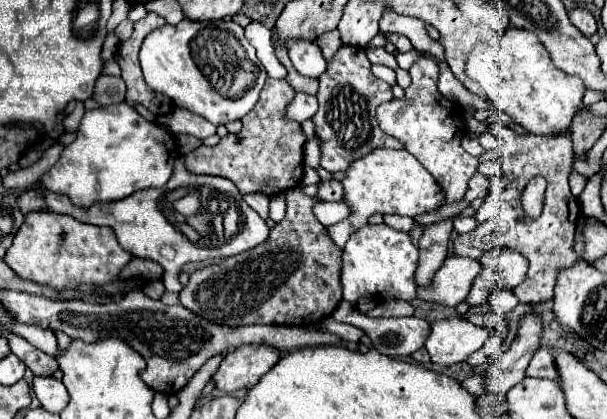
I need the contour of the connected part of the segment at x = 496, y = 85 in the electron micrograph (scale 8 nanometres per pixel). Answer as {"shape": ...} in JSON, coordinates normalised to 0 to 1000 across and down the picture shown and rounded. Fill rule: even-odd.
{"shape":[[[840,64],[834,74],[824,107],[794,107],[794,103],[784,107],[771,136],[768,179],[794,208],[797,227],[814,251],[814,265],[834,270],[843,284],[843,294],[863,303],[867,313],[873,313],[880,322],[936,317],[939,294],[942,294],[946,274],[952,270],[952,260],[959,251],[959,232],[965,222],[965,208],[959,203],[959,193],[952,193],[952,184],[939,184],[909,155],[903,122],[893,112],[893,103],[886,98],[886,88],[880,88],[876,74],[850,69],[850,64]]]}

